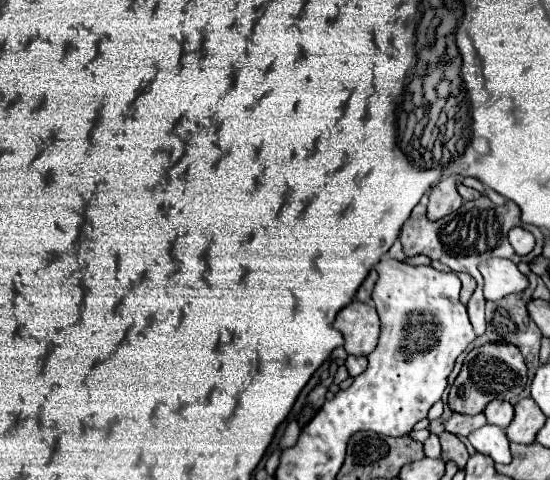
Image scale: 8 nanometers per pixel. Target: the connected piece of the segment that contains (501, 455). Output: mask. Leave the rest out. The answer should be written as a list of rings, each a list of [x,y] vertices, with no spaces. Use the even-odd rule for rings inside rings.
[[[486,424],[468,436],[470,444],[476,452],[490,456],[494,462],[510,462],[510,450],[508,450],[508,438],[500,426]]]

